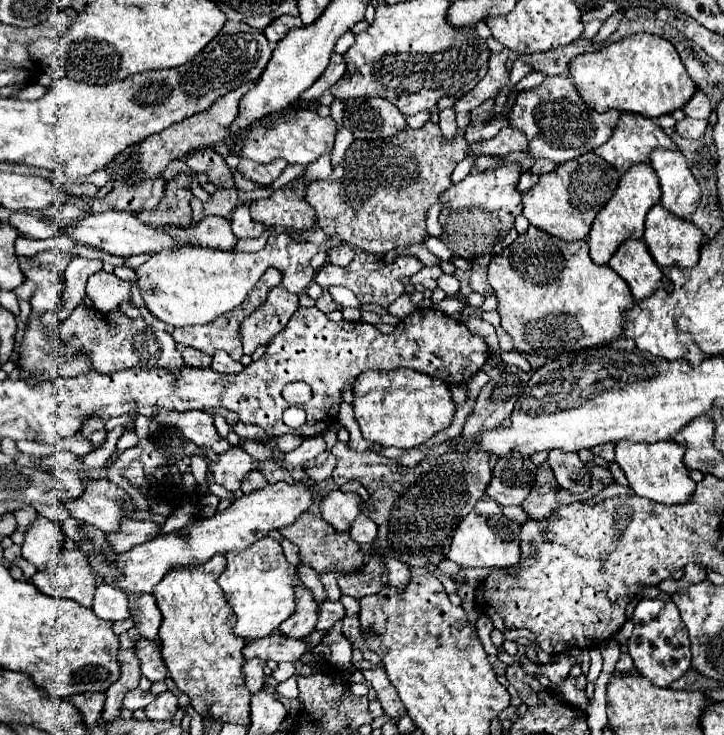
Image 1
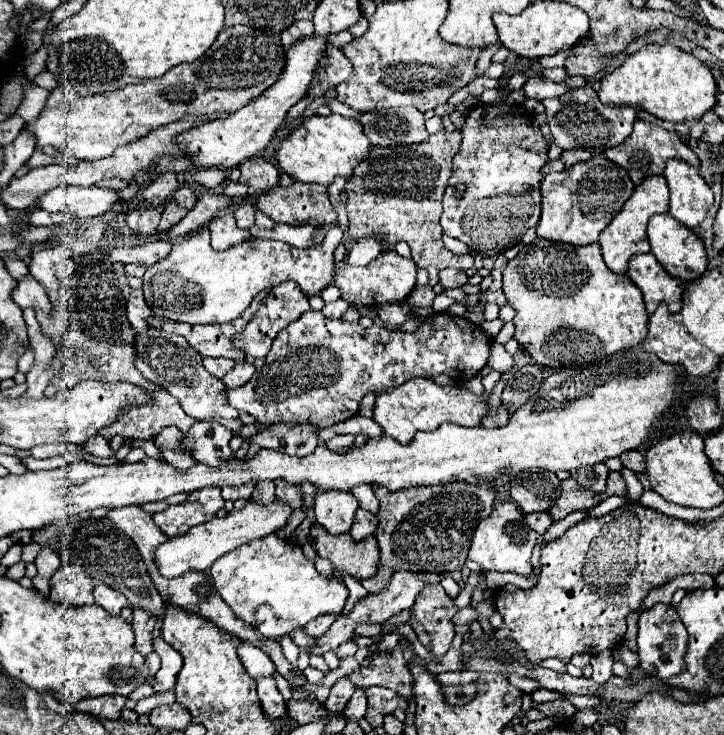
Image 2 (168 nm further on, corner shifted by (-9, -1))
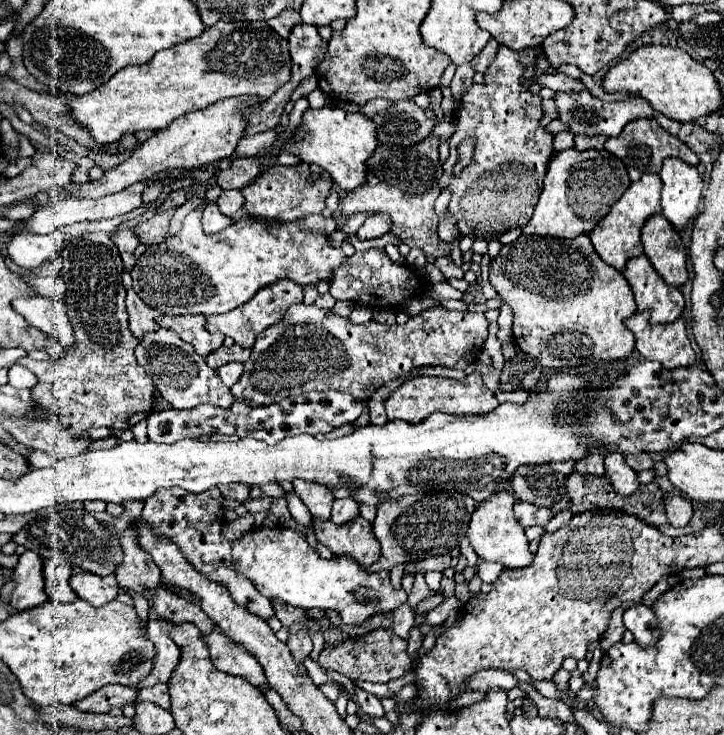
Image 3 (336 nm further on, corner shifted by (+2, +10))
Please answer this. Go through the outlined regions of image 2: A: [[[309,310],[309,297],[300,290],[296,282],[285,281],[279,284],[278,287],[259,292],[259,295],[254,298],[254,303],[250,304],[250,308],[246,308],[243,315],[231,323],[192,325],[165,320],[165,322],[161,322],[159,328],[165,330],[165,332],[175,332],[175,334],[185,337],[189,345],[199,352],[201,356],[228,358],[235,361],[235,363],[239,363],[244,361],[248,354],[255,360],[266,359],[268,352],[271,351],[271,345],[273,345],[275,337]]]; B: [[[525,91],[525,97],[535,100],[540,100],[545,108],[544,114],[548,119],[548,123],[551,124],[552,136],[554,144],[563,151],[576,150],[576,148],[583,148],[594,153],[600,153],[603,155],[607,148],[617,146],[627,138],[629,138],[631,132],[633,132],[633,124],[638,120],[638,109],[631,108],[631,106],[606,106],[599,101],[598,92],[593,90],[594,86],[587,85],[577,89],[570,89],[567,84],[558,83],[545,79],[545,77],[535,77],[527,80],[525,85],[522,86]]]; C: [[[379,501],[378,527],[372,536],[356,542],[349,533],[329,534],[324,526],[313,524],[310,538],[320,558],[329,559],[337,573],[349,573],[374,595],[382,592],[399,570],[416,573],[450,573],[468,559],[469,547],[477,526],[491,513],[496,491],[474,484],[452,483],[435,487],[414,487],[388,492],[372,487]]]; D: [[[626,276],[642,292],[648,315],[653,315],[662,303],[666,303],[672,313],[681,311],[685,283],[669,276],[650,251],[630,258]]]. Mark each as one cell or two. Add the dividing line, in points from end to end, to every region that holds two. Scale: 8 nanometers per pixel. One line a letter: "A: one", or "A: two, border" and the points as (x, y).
A: two, border (270, 289), (244, 327), (231, 339), (246, 354)
B: two, border (570, 89), (559, 96), (541, 100)
C: two, border (374, 535), (379, 548), (377, 569), (371, 577), (360, 580)
D: one

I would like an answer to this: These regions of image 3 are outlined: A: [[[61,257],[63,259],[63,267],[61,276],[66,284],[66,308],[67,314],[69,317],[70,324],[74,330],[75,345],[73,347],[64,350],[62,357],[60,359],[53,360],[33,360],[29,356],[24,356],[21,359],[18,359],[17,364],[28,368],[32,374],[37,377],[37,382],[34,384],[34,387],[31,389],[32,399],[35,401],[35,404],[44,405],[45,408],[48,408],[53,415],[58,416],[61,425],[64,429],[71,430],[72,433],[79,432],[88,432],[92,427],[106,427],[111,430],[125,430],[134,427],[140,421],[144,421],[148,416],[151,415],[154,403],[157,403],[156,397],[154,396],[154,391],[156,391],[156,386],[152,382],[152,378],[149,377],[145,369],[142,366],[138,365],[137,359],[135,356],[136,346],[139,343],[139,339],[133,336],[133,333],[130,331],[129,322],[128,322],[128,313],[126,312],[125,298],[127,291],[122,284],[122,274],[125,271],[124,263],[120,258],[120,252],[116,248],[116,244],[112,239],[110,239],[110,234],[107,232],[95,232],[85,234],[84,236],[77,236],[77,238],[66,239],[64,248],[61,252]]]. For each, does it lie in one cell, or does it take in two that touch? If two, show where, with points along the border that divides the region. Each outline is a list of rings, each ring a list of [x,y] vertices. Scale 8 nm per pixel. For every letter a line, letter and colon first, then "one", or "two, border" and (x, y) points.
A: one

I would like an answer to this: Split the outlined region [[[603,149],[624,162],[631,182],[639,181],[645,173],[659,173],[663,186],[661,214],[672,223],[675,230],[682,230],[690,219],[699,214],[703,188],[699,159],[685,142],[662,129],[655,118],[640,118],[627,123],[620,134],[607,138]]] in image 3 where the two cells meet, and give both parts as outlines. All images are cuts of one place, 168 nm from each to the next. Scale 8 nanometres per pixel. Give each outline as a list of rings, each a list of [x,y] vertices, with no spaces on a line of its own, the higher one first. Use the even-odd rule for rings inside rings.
[[[640,118],[627,123],[620,134],[616,135],[616,137],[607,138],[603,149],[619,157],[620,161],[624,162],[631,182],[639,181],[640,177],[644,176],[645,173],[660,174],[663,160],[668,157],[678,158],[678,160],[684,161],[688,165],[699,166],[696,153],[693,153],[685,145],[685,142],[680,141],[678,137],[672,136],[664,128],[662,129],[655,118]]]
[[[668,157],[663,160],[660,171],[661,189],[661,214],[672,223],[675,230],[682,230],[688,224],[690,219],[694,219],[701,209],[701,191],[703,188],[703,179],[701,171],[697,166],[688,165],[688,163],[678,160],[678,158]]]

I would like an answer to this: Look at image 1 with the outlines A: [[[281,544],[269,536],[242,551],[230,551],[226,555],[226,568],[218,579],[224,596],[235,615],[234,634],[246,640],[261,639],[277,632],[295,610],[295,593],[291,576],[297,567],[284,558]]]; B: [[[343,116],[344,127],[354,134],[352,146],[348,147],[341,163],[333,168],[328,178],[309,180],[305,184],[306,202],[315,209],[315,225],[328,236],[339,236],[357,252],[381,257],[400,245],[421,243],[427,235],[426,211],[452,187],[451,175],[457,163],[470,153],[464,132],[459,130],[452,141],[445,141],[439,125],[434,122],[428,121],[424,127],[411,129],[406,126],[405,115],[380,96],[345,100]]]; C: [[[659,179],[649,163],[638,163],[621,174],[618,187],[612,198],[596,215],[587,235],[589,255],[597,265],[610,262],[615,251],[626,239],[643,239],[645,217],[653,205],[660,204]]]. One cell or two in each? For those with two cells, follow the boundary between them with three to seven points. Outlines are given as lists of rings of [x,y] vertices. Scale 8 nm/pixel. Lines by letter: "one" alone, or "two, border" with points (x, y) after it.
A: one
B: two, border (406, 126), (388, 137), (355, 139)
C: one

